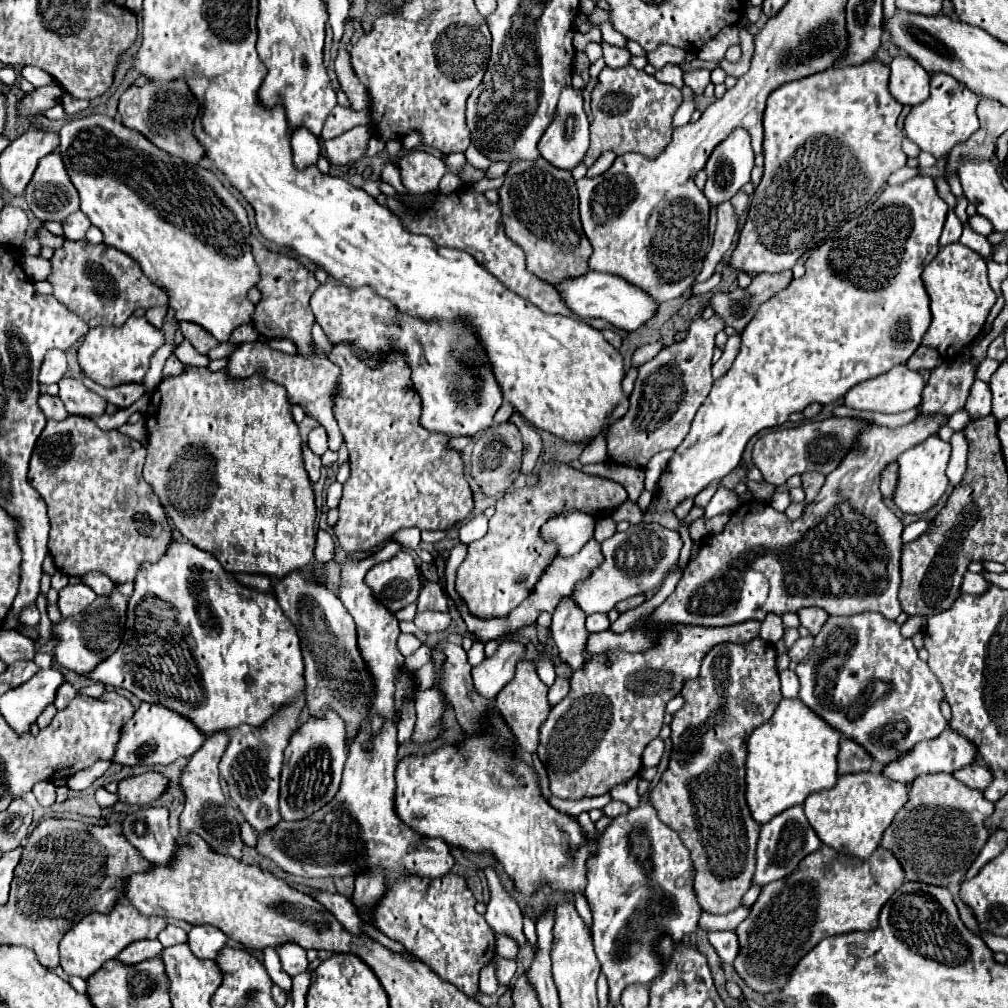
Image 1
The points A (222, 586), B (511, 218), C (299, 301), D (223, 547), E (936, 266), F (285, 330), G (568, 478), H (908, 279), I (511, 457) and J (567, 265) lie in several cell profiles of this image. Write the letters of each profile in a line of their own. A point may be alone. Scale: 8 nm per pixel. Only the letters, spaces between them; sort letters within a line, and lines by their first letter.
A
B J
C F
D
E
G
H
I

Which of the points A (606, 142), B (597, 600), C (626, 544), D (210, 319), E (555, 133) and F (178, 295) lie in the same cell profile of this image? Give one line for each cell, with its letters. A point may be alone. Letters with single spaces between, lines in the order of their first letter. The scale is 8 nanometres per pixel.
A
B C
D F
E

